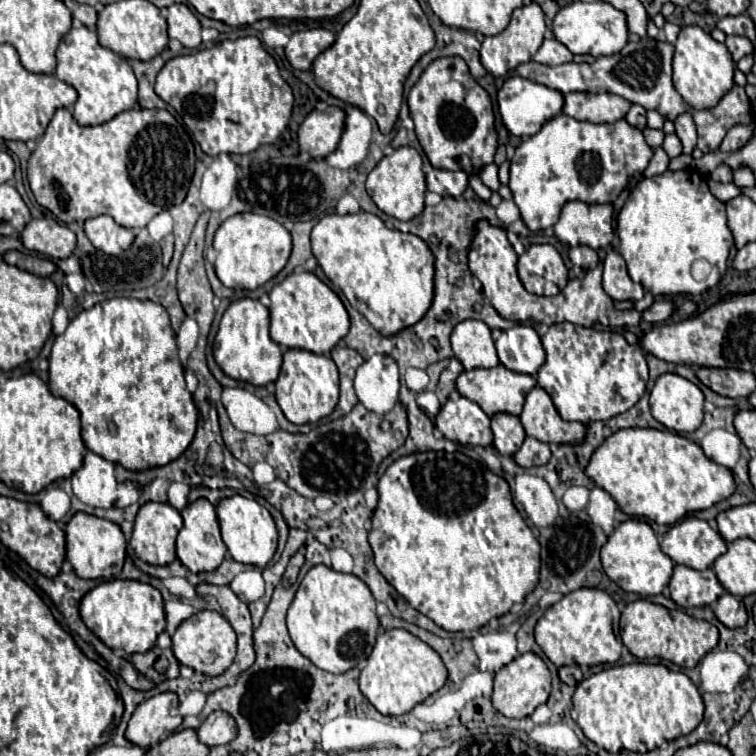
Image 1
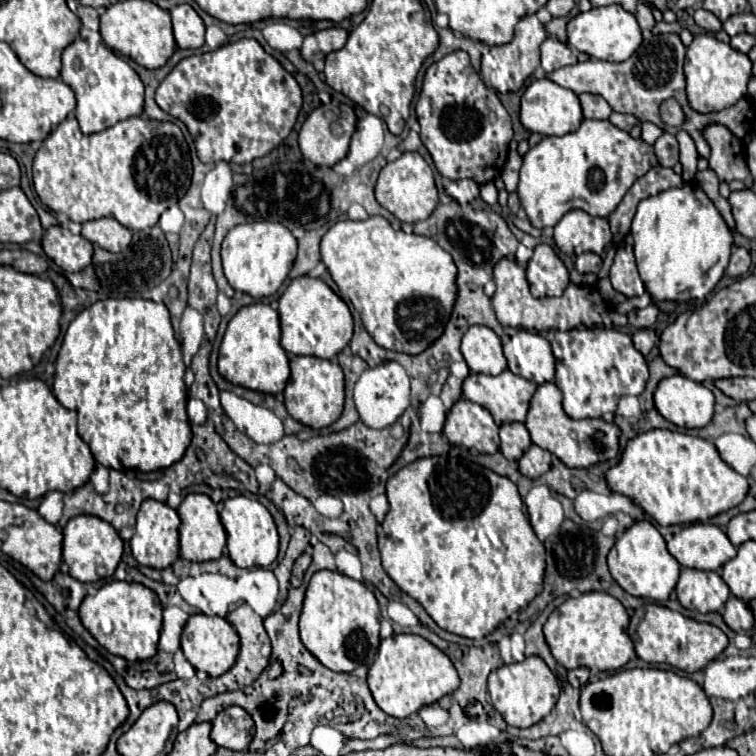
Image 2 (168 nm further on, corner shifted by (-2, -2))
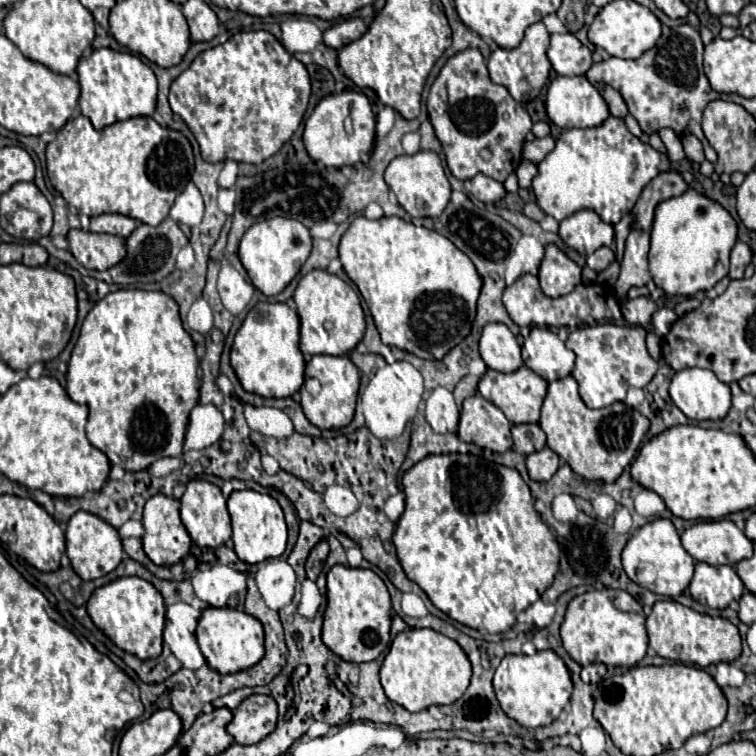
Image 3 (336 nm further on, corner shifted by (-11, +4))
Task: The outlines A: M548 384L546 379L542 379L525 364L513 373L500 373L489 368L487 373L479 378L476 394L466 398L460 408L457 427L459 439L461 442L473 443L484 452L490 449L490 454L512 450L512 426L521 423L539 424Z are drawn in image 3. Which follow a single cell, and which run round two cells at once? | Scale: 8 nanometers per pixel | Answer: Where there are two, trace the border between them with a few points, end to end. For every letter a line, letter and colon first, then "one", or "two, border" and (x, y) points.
A: two, border (476, 392), (495, 404), (513, 424)

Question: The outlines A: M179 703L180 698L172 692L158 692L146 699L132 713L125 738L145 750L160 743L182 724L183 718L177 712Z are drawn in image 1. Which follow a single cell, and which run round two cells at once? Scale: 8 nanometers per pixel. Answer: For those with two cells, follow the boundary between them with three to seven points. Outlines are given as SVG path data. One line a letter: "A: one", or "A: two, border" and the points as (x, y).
A: one

